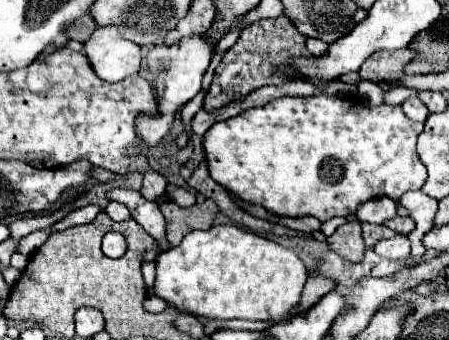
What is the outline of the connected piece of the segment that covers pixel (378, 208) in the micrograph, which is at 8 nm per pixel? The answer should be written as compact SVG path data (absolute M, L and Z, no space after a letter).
M375 197L367 203L361 203L357 209L357 219L367 223L385 223L387 219L393 219L397 215L395 201L389 197Z

